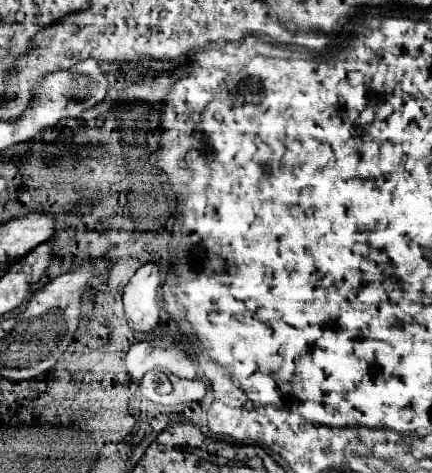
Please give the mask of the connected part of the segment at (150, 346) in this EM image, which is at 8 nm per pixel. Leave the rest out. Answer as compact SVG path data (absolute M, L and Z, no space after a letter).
M158 335L152 341L132 345L126 353L126 367L134 381L150 369L182 379L196 379L194 359L190 359L182 345L176 345L168 335Z

